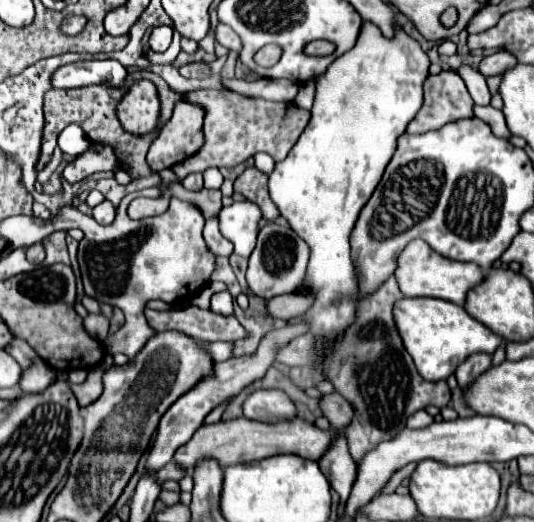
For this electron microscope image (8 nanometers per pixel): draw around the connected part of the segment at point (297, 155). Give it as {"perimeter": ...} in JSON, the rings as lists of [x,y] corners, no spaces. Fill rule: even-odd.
{"perimeter":[[[364,23],[358,35],[356,45],[346,51],[340,59],[336,59],[324,75],[318,77],[316,87],[316,101],[312,107],[312,117],[306,129],[302,131],[298,143],[290,149],[288,157],[276,163],[274,171],[270,173],[270,197],[276,203],[280,215],[288,221],[288,225],[308,243],[310,247],[310,261],[306,275],[296,293],[314,297],[312,307],[294,319],[288,319],[288,325],[304,323],[308,325],[308,333],[316,339],[316,349],[328,349],[338,343],[356,319],[356,309],[360,303],[360,287],[356,267],[350,259],[350,233],[356,225],[356,219],[362,207],[368,203],[370,195],[374,193],[376,185],[380,183],[386,163],[390,163],[396,147],[398,137],[406,131],[406,125],[414,119],[414,115],[422,107],[424,99],[424,81],[428,79],[430,59],[420,49],[418,41],[410,35],[396,31],[394,39],[386,39],[378,27],[372,23]]]}

